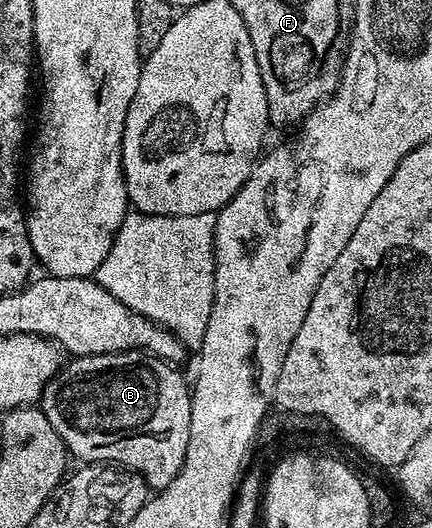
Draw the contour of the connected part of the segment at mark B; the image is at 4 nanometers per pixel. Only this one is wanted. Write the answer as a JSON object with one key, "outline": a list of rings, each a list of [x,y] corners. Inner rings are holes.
{"outline":[[[141,350],[89,354],[83,358],[74,356],[44,388],[40,408],[73,457],[75,454],[86,464],[113,464],[133,470],[146,481],[151,491],[157,492],[176,480],[188,448],[192,390],[178,370],[181,369],[177,365],[144,354]]]}

